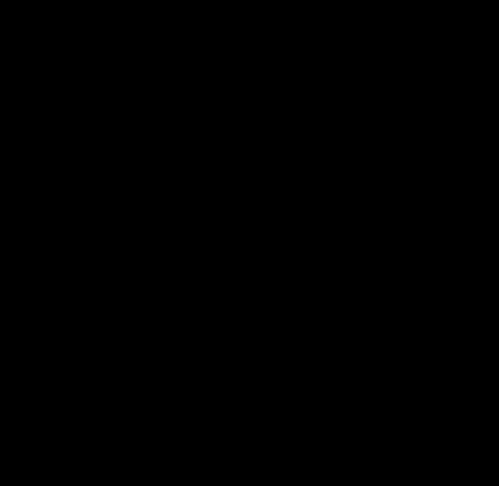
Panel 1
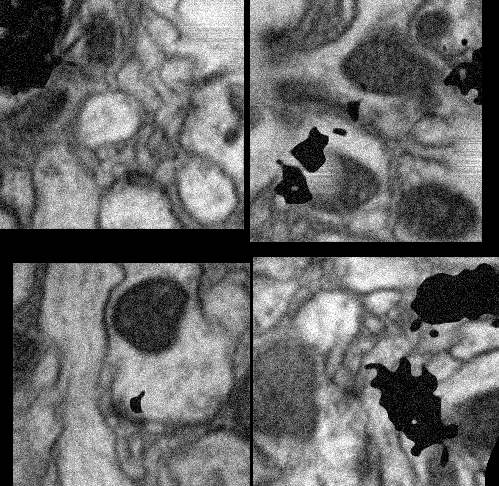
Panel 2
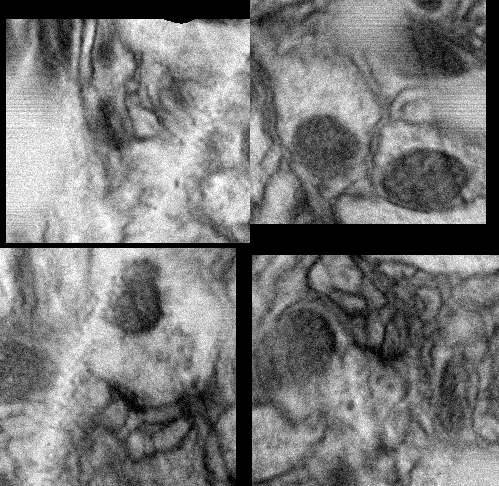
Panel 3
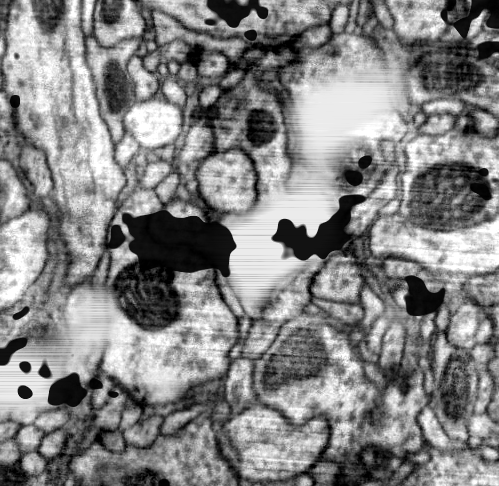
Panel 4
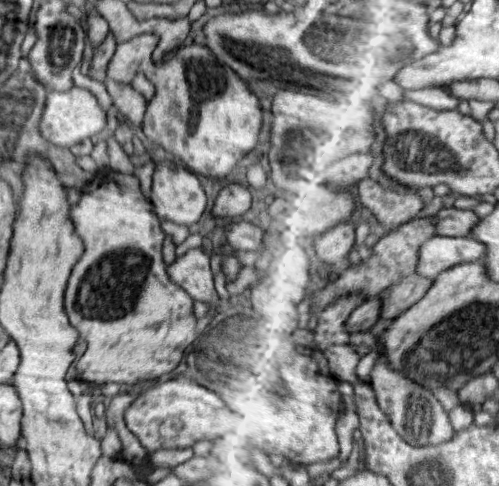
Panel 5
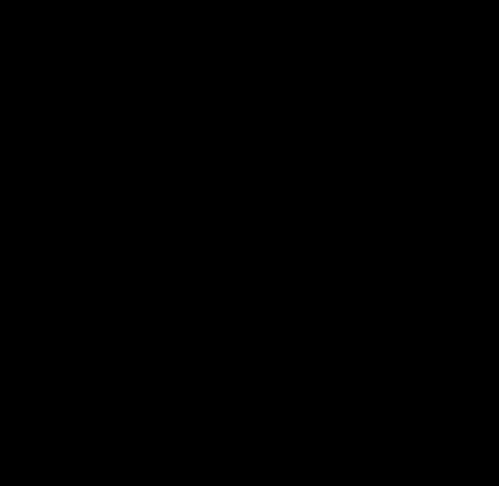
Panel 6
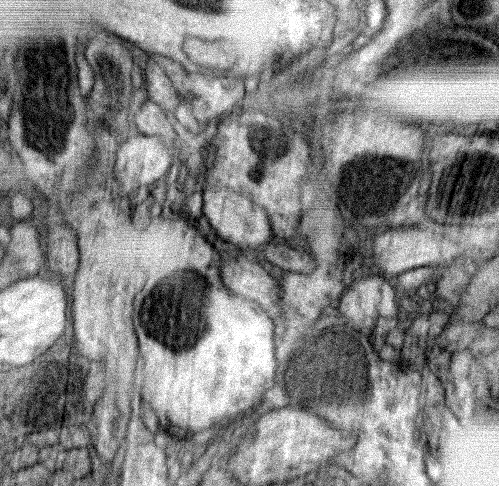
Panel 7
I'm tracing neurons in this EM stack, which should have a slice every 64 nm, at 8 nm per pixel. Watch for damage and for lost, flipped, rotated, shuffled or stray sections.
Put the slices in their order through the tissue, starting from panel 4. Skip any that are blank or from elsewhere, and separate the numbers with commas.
4, 3, 7, 2, 5

